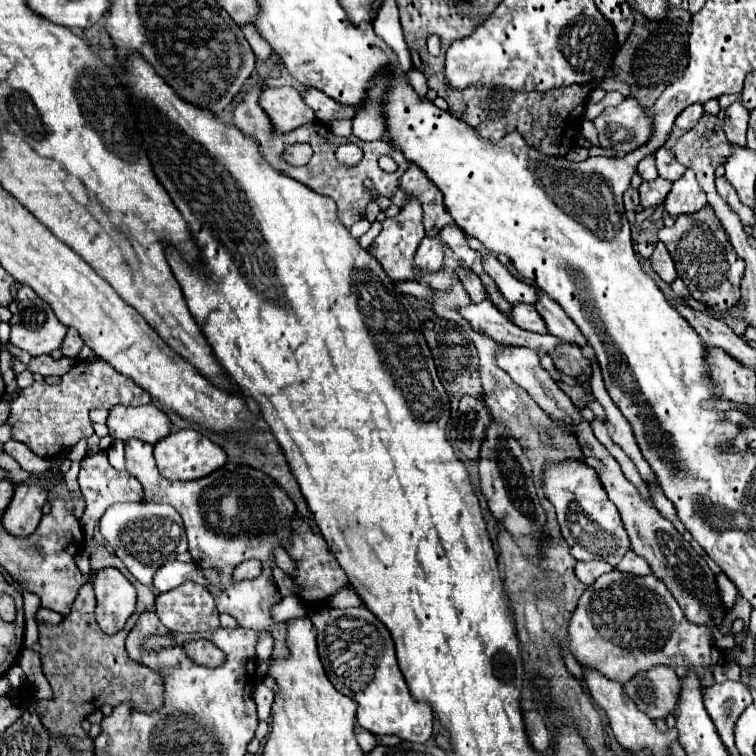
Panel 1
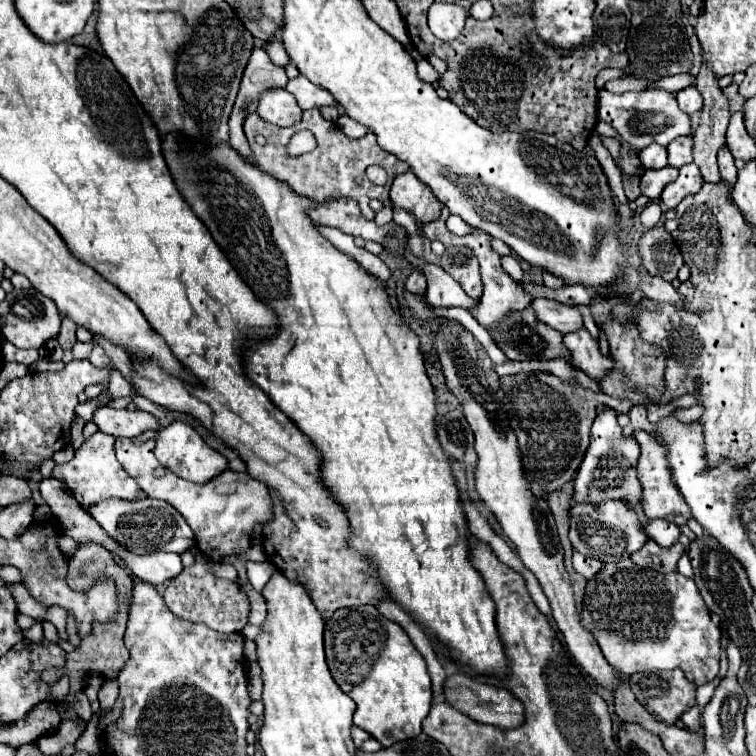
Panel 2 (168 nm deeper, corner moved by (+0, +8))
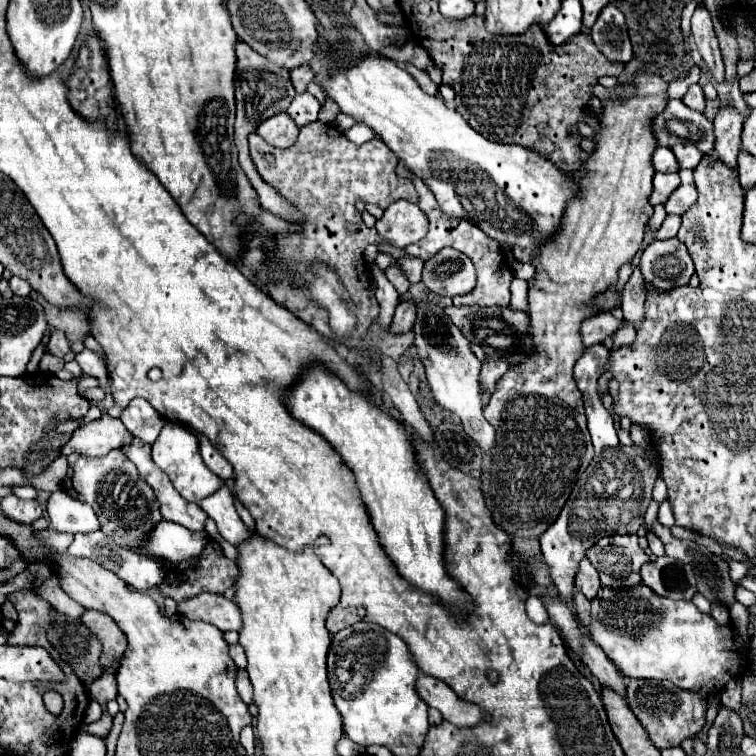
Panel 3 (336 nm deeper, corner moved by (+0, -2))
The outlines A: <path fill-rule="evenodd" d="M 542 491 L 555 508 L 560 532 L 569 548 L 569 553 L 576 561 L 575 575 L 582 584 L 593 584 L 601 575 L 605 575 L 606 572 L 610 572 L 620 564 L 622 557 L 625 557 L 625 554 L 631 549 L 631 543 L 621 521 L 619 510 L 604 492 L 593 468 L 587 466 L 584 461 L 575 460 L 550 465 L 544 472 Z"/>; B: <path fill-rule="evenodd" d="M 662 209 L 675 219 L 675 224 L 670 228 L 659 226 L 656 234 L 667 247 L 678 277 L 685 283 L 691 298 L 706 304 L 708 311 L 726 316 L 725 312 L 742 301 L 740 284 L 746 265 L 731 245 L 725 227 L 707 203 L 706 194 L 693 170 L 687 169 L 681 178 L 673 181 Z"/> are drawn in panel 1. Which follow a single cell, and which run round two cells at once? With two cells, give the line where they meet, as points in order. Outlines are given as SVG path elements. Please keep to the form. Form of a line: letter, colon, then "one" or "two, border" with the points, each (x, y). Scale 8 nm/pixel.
A: two, border (576, 561), (603, 559), (615, 567)
B: two, border (707, 205), (691, 213), (681, 213), (675, 219)

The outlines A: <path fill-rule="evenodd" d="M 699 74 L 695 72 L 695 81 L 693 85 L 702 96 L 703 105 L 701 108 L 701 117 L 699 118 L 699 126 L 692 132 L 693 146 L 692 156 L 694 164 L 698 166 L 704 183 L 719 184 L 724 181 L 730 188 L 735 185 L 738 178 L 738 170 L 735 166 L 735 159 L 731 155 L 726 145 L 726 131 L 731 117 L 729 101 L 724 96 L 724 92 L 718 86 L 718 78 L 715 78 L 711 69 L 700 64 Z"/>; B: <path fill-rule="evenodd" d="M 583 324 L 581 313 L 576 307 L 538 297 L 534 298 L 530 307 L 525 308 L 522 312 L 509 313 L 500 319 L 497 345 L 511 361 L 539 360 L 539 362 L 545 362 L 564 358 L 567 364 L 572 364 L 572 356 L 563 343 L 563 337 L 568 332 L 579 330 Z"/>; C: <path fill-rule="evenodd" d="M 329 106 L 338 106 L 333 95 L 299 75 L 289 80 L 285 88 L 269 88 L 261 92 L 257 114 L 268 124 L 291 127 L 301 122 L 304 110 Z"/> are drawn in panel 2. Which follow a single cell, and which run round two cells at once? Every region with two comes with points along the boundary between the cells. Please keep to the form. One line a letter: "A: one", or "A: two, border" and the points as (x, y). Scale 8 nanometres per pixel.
A: two, border (725, 144), (717, 153), (717, 168), (722, 180)
B: two, border (530, 306), (538, 319), (557, 329), (563, 335)
C: two, border (284, 88), (293, 96), (297, 105), (303, 111)

